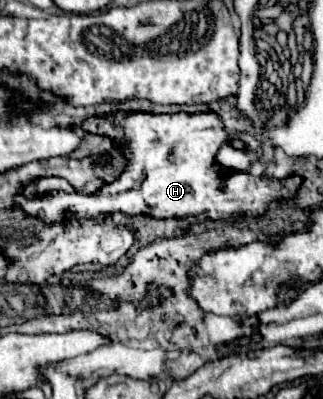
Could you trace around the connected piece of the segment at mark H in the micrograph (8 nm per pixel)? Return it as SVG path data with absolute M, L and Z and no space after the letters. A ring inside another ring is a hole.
M118 112L118 114L110 114L106 118L88 118L82 122L82 128L88 132L96 132L96 134L106 134L110 138L114 138L116 142L124 142L124 152L128 158L128 168L126 172L112 184L106 184L96 196L82 196L78 194L66 180L62 178L40 178L38 182L32 182L30 186L26 186L24 194L16 196L16 202L34 216L40 216L46 222L56 222L62 218L64 210L72 210L74 214L78 214L80 218L94 218L98 214L112 214L112 212L126 212L126 214L152 214L156 218L238 218L242 214L246 216L260 216L266 210L268 202L276 202L280 198L290 200L294 196L294 192L300 186L300 178L290 178L284 182L276 182L276 180L260 180L254 178L252 174L242 174L242 172L230 172L228 176L222 176L224 170L220 166L216 166L214 156L218 152L218 148L224 142L232 142L236 148L244 148L244 144L236 138L232 138L230 134L226 134L220 128L220 120L216 114L212 112L204 112L204 114L130 114L130 112Z

